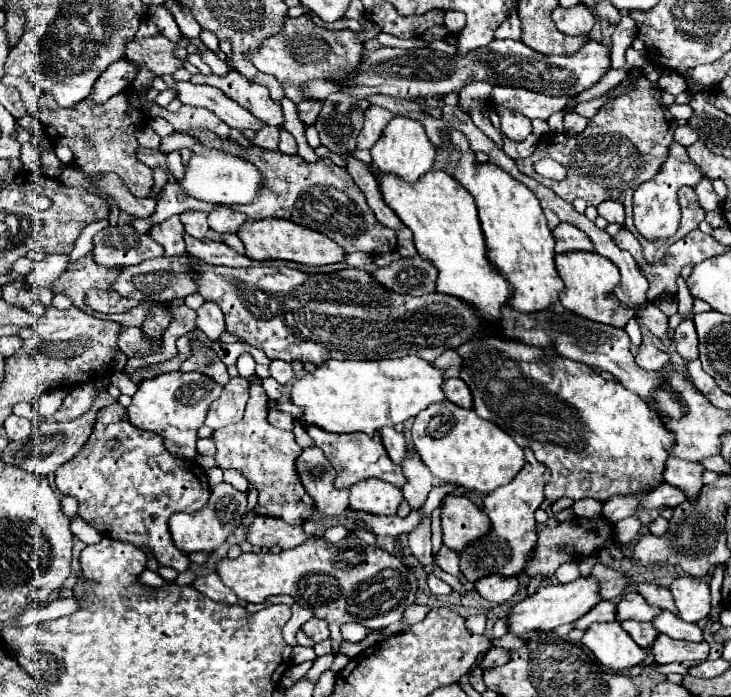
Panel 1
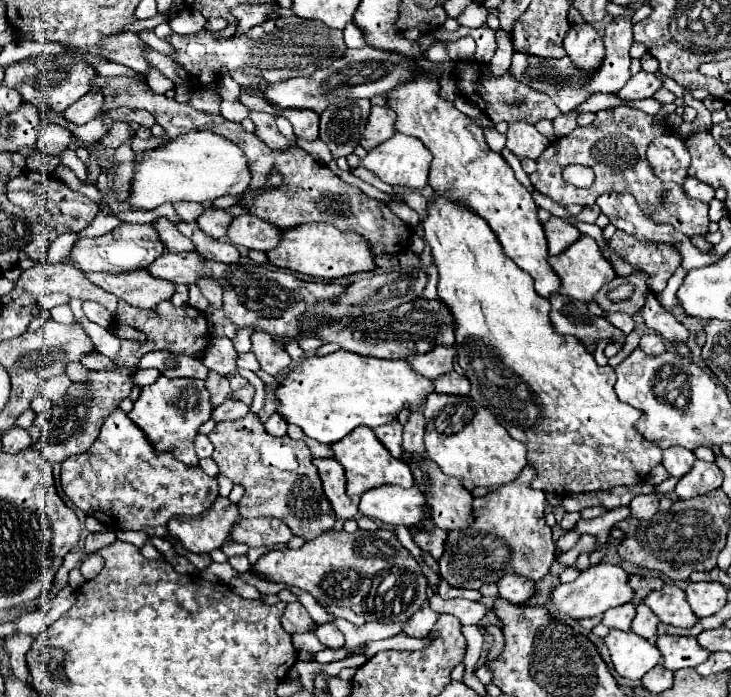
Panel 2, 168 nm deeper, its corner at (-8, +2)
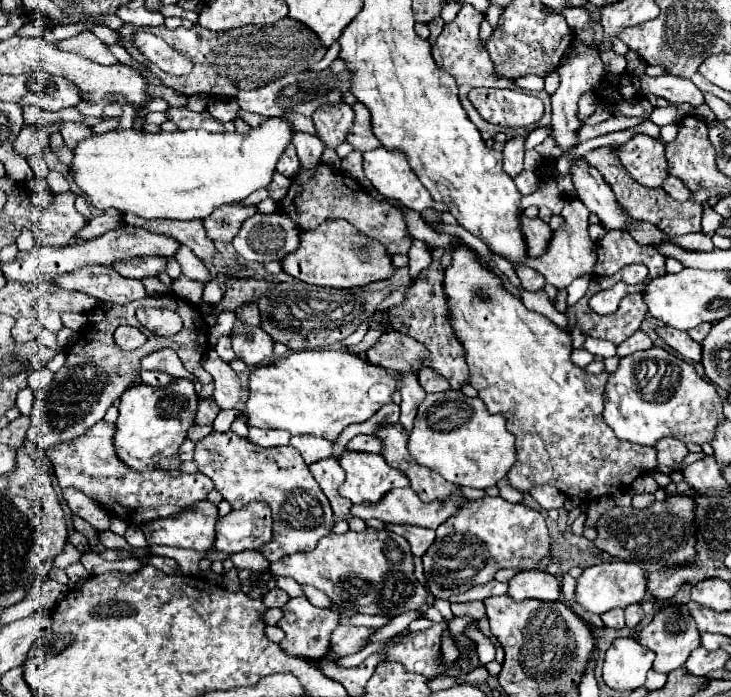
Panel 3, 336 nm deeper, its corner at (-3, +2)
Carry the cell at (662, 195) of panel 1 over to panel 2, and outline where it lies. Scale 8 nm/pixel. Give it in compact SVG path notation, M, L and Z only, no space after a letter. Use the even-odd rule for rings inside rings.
M662 136L652 142L648 150L648 162L652 162L654 174L664 182L684 184L690 168L690 154L682 138Z

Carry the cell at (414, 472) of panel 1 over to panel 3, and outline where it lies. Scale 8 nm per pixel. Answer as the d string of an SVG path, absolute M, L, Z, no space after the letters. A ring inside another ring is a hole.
M409 372L409 374L399 374L399 382L401 382L401 424L407 432L411 432L411 426L413 426L413 420L415 420L415 414L417 414L417 408L419 404L423 402L425 398L425 390L421 388L419 380L417 380L417 374Z

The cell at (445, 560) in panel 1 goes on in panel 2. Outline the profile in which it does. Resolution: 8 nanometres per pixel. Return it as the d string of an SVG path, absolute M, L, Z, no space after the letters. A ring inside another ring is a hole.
M418 528L418 532L416 532L412 538L414 538L414 542L416 542L422 550L430 552L430 554L438 560L438 558L444 554L444 544L446 544L448 532L436 528L432 534L424 534L424 530Z

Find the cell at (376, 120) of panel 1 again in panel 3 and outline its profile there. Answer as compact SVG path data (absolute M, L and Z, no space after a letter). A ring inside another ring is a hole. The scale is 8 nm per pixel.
M353 104L353 112L355 112L355 120L353 120L353 126L347 134L347 142L355 148L355 150L361 150L361 152L367 152L367 150L375 150L379 148L381 144L377 142L373 130L371 130L371 114L369 110L363 106L363 104Z

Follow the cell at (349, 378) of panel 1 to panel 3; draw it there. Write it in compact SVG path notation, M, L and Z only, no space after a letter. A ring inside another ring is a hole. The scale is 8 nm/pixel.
M303 350L291 352L283 358L275 358L265 366L257 366L249 374L249 398L241 414L247 418L247 426L257 428L281 428L295 434L313 434L327 440L335 440L349 424L369 420L381 406L389 404L397 390L397 376L373 366L349 352L337 350Z

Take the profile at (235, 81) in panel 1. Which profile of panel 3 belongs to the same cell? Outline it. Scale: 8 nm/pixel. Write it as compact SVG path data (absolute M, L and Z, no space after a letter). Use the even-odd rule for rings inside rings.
M299 132L295 134L293 138L293 144L297 148L297 156L299 156L299 162L303 168L315 168L319 166L321 162L321 154L323 154L323 144L319 142L319 138L311 136L311 134L305 134L305 132Z

